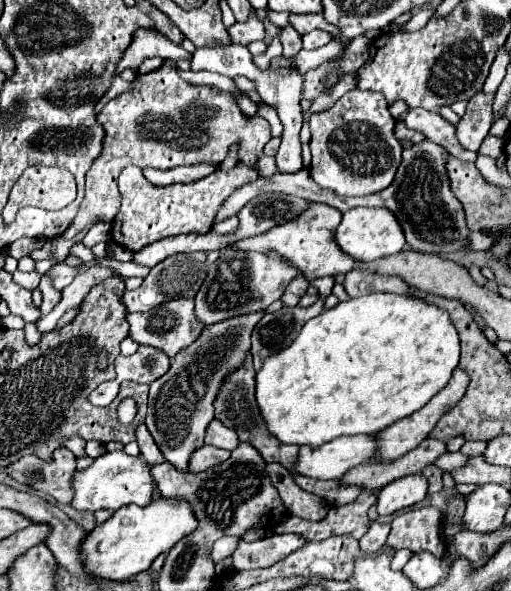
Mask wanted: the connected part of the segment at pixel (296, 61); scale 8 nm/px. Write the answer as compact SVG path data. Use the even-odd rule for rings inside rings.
M331 39L327 45L323 45L319 49L313 49L313 51L301 49L293 59L275 57L275 59L271 59L271 67L273 69L295 69L299 75L305 75L307 71L317 69L319 65L331 61L337 53L339 53L339 41Z

